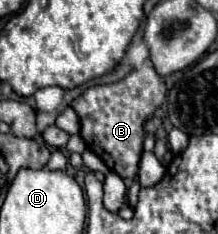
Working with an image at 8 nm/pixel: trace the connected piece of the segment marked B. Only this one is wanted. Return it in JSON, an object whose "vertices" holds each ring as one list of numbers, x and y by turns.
{"vertices":[[147,59,139,71,129,71,119,83,89,87,71,103,71,107,81,119,81,137,87,147,99,155,113,173,121,175,123,179,133,179,143,153,143,123,155,113,157,107,161,107,165,97,165,81,157,75,153,63]]}

